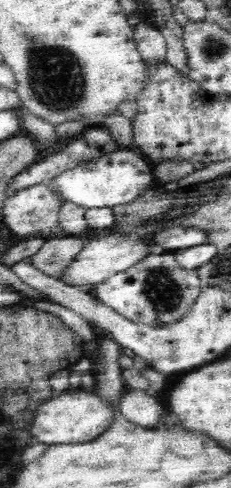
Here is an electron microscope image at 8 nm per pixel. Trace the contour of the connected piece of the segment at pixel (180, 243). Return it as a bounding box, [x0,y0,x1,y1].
[150,224,207,255]

